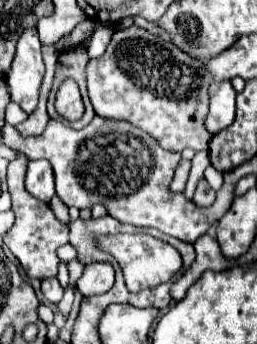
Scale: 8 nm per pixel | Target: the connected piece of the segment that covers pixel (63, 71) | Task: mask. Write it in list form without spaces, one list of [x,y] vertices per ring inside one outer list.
[[[62,51],[62,55],[58,57],[58,67],[56,67],[56,79],[54,79],[54,85],[52,85],[52,91],[50,91],[50,97],[48,97],[48,115],[50,117],[60,117],[56,107],[54,107],[54,101],[56,101],[56,91],[58,91],[58,85],[66,79],[74,79],[80,87],[80,93],[82,93],[82,99],[84,99],[84,117],[76,123],[90,123],[90,119],[94,117],[94,109],[91,101],[88,97],[87,80],[86,80],[86,63],[88,63],[88,53],[86,51]]]

